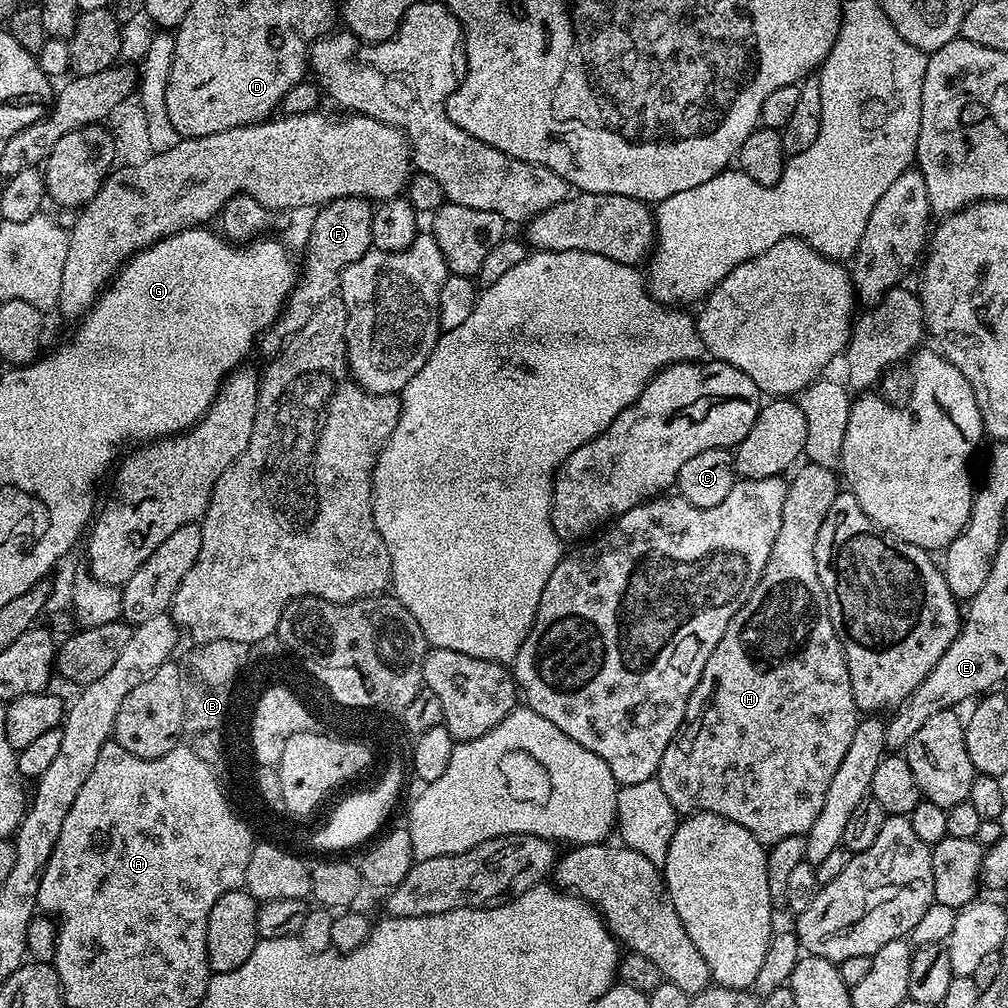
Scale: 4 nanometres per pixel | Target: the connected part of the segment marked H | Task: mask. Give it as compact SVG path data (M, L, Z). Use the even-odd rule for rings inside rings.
M805 462L800 469L788 480L788 489L786 490L786 502L782 502L782 526L778 526L778 538L774 538L774 550L770 550L770 558L766 562L766 570L760 576L760 581L754 586L752 593L746 598L746 602L734 614L734 618L730 618L730 626L726 626L726 634L722 634L722 638L718 642L718 646L714 646L714 650L710 654L710 658L706 662L706 666L702 670L702 678L698 678L698 686L694 686L694 690L688 696L688 705L686 706L686 714L684 721L679 730L674 734L674 738L670 742L670 746L666 746L666 750L662 754L662 762L658 766L654 779L662 786L666 798L670 798L670 806L674 806L677 813L691 814L693 812L709 812L710 814L718 814L722 818L730 818L730 822L738 822L738 826L742 826L742 830L750 830L750 834L754 834L754 838L759 844L771 846L782 842L782 838L790 838L791 836L805 837L810 830L810 826L814 826L818 814L822 811L822 802L826 802L826 790L830 787L831 780L834 779L838 766L842 766L842 758L846 758L846 750L850 750L850 738L854 738L854 730L858 723L858 709L854 702L854 694L850 686L850 670L846 666L846 654L842 650L842 642L838 642L838 634L834 630L834 622L830 622L830 610L828 609L828 599L822 590L822 582L818 582L818 566L816 565L816 543L818 542L818 530L822 530L822 522L826 518L826 514L831 508L837 507L838 500L836 495L839 494L840 488L842 492L842 484L838 479L837 473L826 466L818 466L811 462Z

